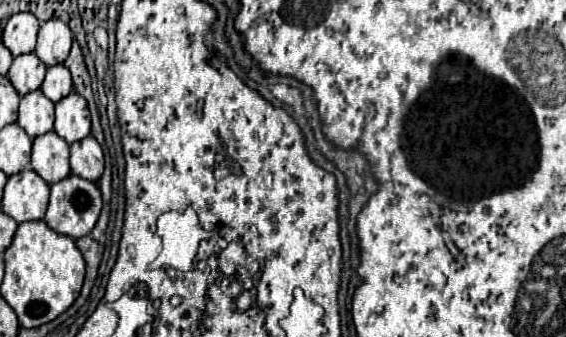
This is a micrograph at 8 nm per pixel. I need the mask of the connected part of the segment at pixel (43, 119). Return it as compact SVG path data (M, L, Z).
M37 89L21 97L17 125L31 137L53 131L53 103Z

